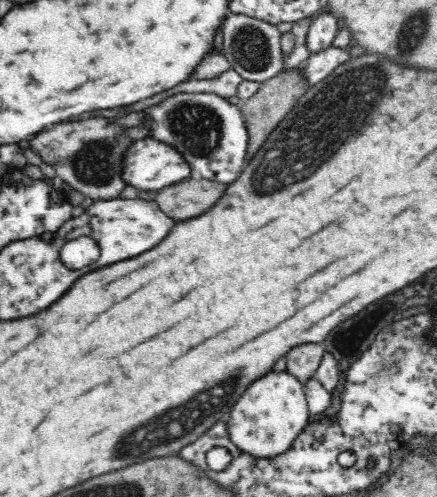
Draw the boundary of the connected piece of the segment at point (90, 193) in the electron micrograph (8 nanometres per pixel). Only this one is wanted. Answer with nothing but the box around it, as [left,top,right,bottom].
[30,118,132,200]

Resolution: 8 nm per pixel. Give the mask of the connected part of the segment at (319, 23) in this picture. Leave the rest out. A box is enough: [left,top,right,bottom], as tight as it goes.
[305,12,338,55]

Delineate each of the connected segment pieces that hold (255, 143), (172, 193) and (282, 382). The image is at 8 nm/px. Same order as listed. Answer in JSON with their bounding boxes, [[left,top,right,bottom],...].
[[241,67,308,164],[156,178,226,220],[225,372,310,460]]

